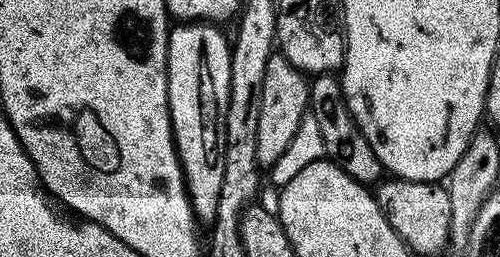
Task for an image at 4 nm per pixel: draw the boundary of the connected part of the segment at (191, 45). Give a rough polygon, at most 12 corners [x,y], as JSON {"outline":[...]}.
{"outline":[[210,21],[167,42],[187,196],[214,220],[225,181],[232,44]]}

